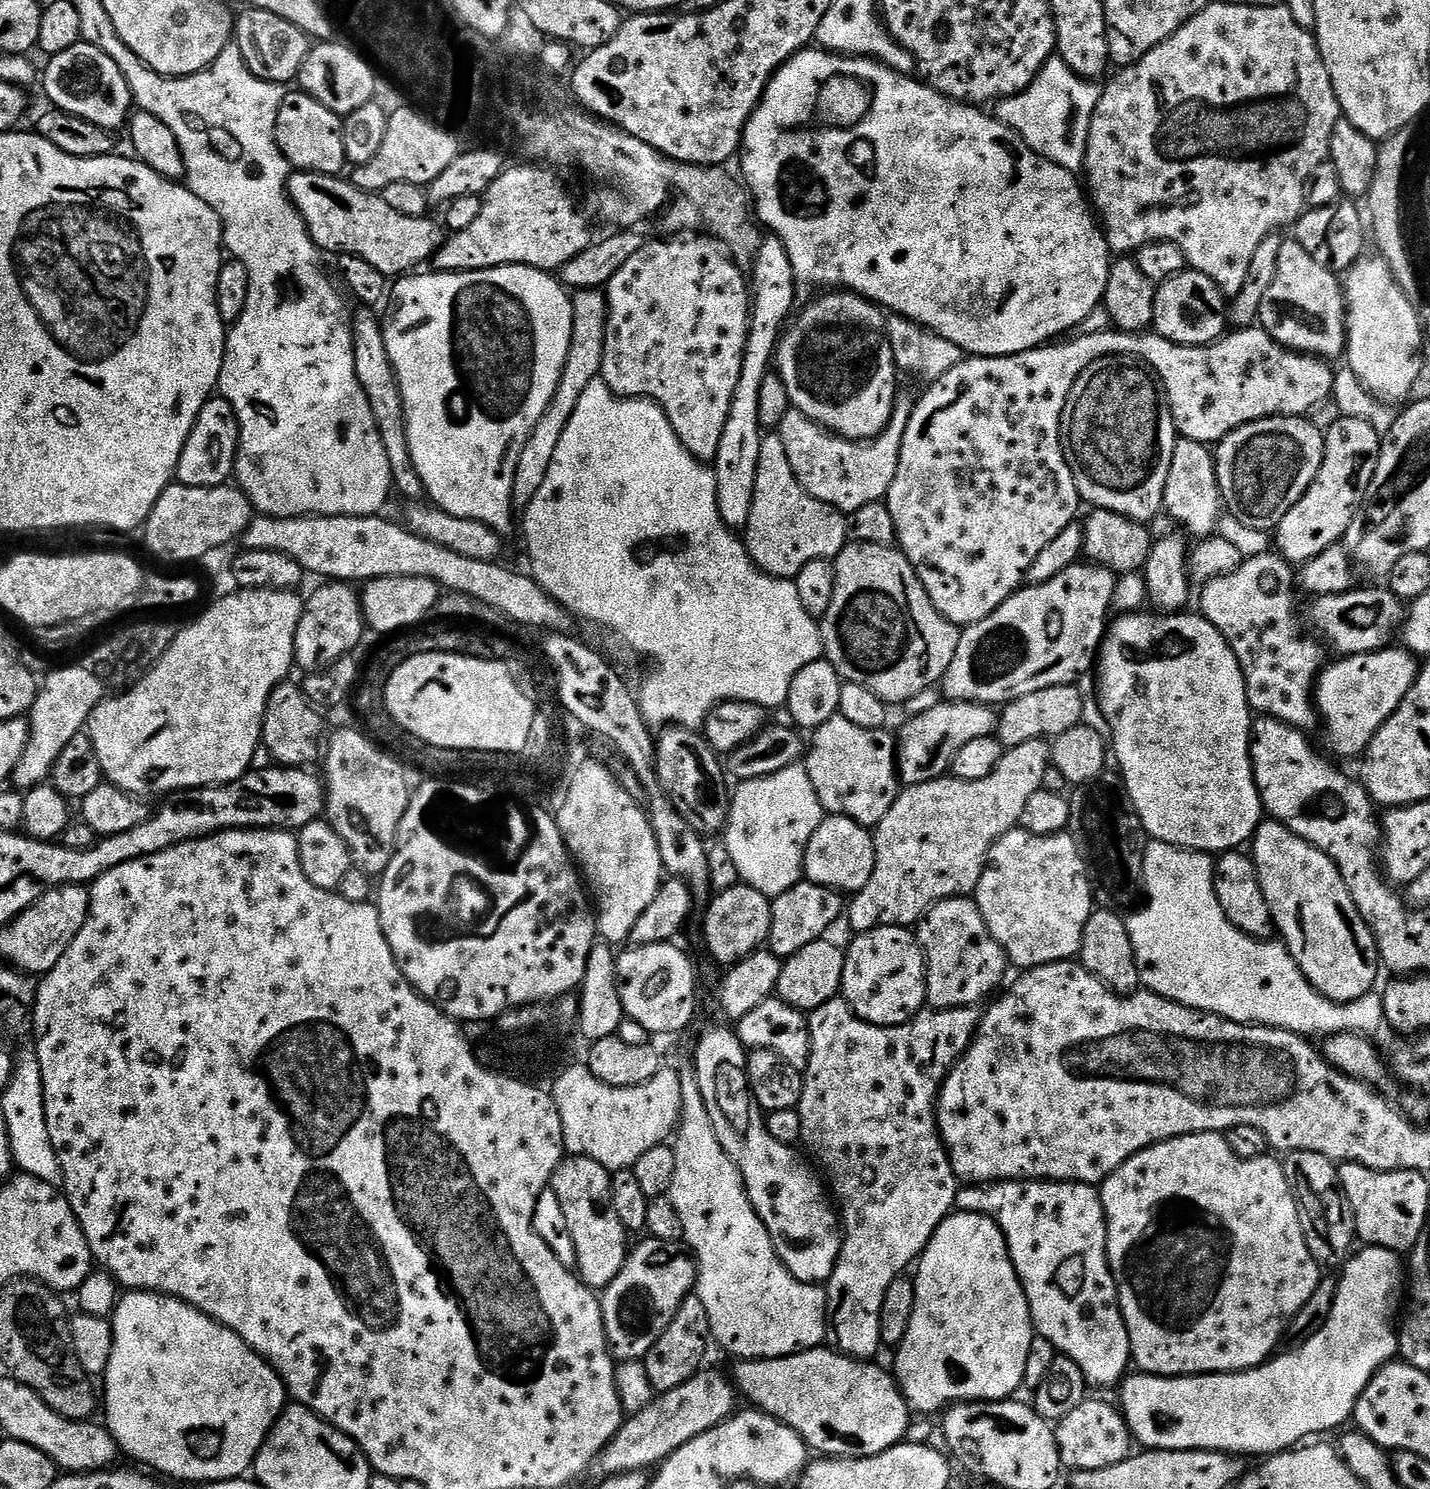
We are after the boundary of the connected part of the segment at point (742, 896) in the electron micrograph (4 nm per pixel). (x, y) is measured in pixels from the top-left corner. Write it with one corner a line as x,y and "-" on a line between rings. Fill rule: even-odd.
736,882
733,888
715,896
716,893
706,904
708,913
704,916
704,944
718,963
731,966
746,959
767,941
770,934
772,900
743,882

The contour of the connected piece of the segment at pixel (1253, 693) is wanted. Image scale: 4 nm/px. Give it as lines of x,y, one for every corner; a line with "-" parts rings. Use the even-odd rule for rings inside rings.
1279,554
1271,555
1249,555
1244,563
1238,566
1238,570
1222,574
1222,578
1214,578
1210,583
1203,585
1199,589
1199,611
1205,620
1220,631
1222,638
1226,638
1230,650
1234,650
1246,682
1248,706
1253,713
1280,720
1291,728
1309,730
1308,728
1314,727
1315,724
1317,727
1318,724
1314,685
1326,664
1326,648
1319,639
1304,640
1303,634
1300,633
1300,620
1296,617
1297,589
1294,587
1293,565

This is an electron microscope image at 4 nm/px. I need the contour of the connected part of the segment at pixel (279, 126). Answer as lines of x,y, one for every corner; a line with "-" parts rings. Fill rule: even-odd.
303,90
295,91
284,95
276,119
276,141
282,154
293,169
302,172
321,172
327,176
343,173
346,168
346,146
342,146
343,119

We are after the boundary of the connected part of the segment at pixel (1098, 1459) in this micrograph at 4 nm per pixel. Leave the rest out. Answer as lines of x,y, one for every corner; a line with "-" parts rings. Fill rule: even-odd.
1086,1398
1075,1410
1070,1410
1066,1418
1059,1420
1054,1431
1061,1465
1072,1472
1118,1466
1118,1462
1128,1459
1134,1452
1132,1432
1123,1412
1115,1403
1107,1404
1104,1400

